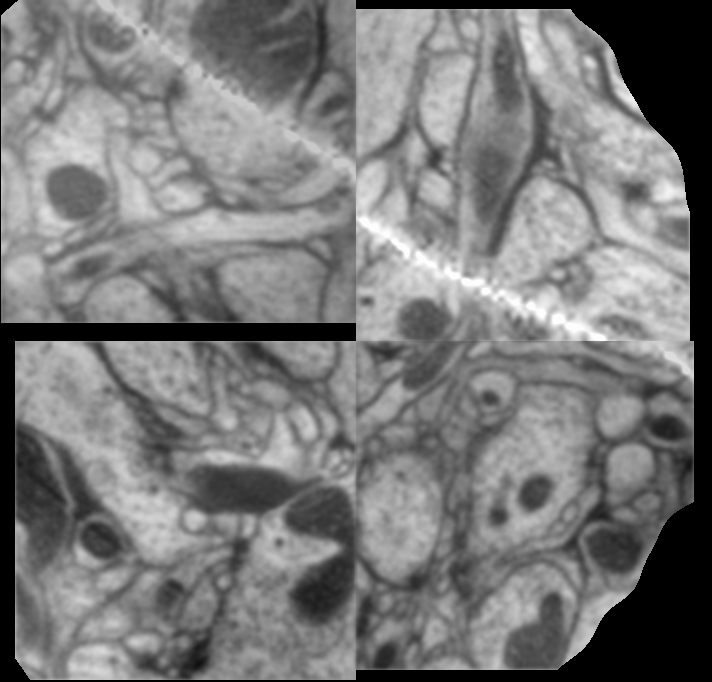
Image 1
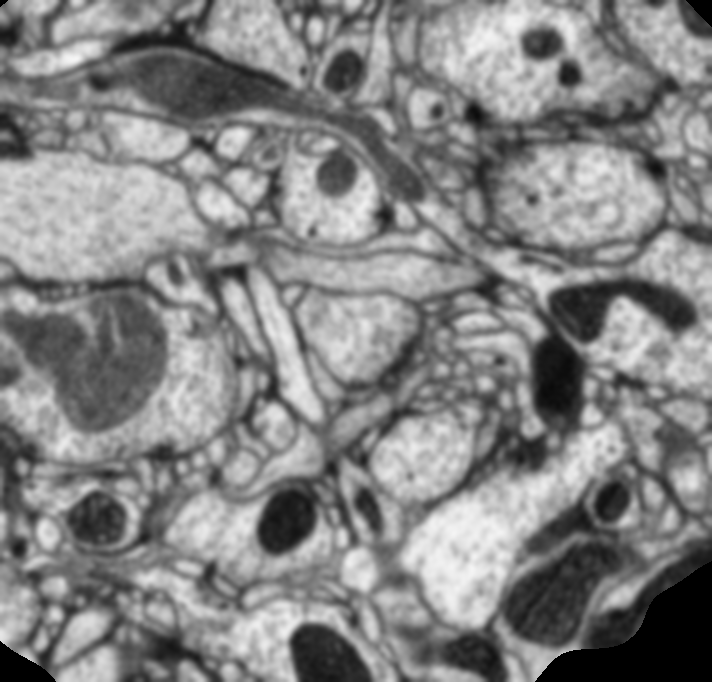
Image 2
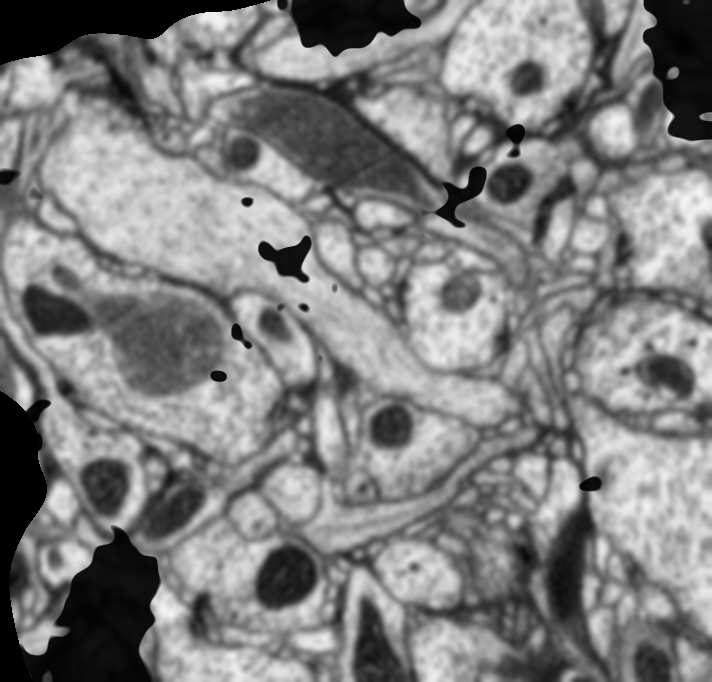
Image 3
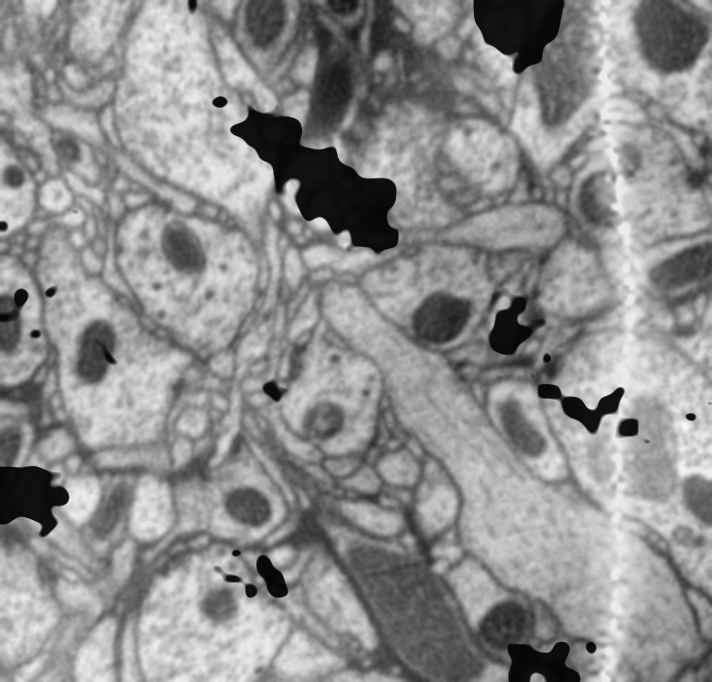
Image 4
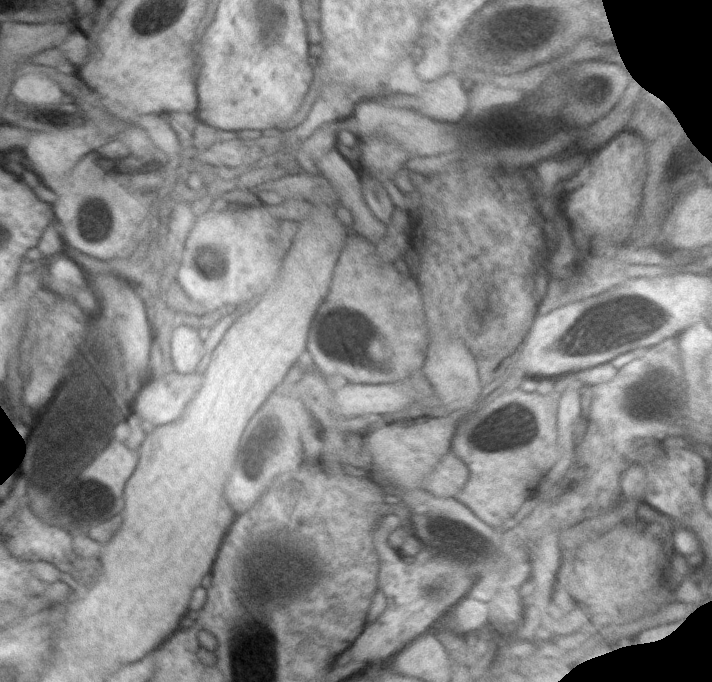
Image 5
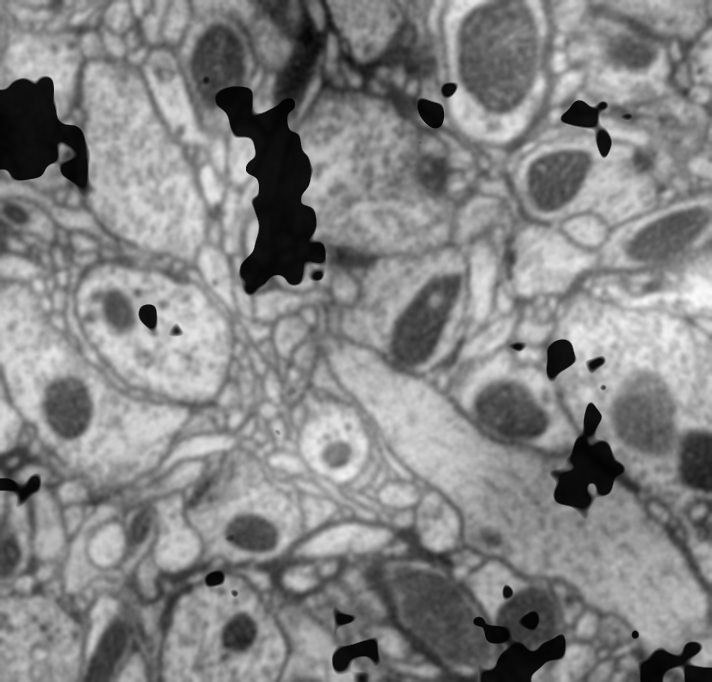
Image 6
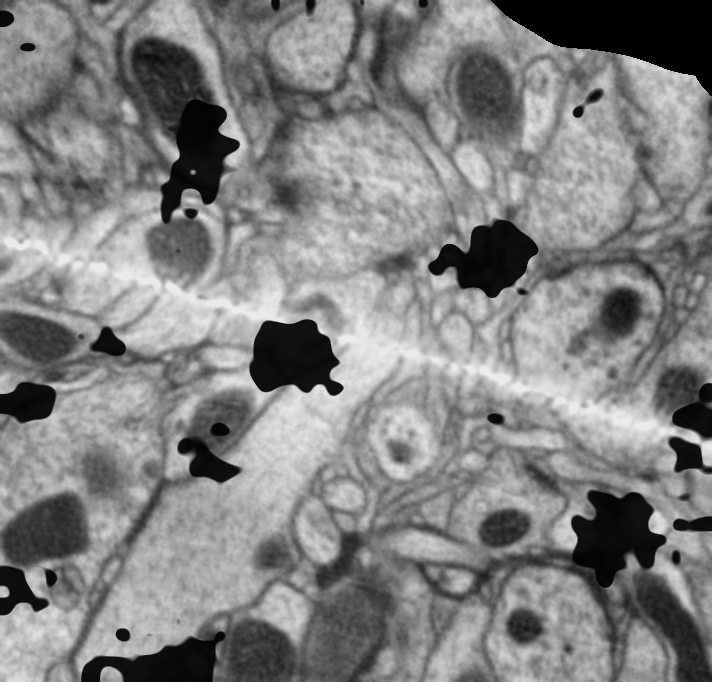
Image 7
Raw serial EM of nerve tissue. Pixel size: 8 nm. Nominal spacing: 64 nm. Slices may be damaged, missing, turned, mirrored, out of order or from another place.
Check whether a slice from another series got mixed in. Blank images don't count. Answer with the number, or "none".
none

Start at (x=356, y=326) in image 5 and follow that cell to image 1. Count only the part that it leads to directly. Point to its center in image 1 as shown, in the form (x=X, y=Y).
(x=277, y=297)

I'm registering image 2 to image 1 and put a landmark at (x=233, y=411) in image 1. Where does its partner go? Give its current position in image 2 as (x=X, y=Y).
(x=471, y=381)

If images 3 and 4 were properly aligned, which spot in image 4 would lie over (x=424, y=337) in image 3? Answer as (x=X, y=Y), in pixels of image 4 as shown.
(x=370, y=390)

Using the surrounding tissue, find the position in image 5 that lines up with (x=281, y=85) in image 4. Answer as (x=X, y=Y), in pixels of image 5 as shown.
(x=462, y=73)

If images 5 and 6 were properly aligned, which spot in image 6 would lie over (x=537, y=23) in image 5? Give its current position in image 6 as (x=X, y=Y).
(x=214, y=35)

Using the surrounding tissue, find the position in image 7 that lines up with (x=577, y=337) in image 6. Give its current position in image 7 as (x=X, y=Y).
(x=142, y=392)

